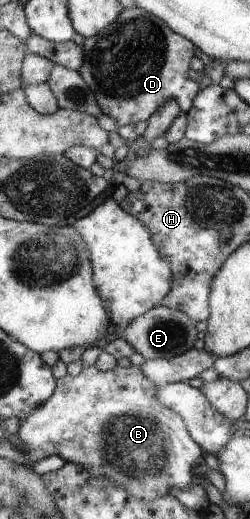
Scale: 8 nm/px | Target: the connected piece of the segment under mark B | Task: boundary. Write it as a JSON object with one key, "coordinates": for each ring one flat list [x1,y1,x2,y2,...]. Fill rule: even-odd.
{"coordinates":[[133,364,131,367,128,367,128,368,122,368,122,367,117,366,115,369,112,369,106,372,99,371,98,368,96,368,95,366,92,366,92,367,83,367,82,372,76,376,73,376,67,373,67,375,65,375,64,377,62,377,62,379,60,379,60,382,58,383,58,386,56,387,55,395,52,395,51,398,49,398,47,402,42,403,40,407,36,407,36,410,32,411,31,415,28,415,28,418,20,420,20,427,18,431,16,432,16,435,18,435,19,439,21,440,21,445,16,446,16,447,18,447,17,448,18,451,24,453,26,465,30,465,30,464,27,464,27,461,30,463,36,463,39,460,48,458,49,456,58,455,59,457,62,457,62,459,64,459,64,461,66,462,83,464,84,467,90,468,91,472,94,472,96,476,99,476,100,479,104,481,104,483,112,483,112,485,116,485,116,483,120,483,120,487,128,487,128,491,130,491,132,495,138,496,139,499,156,499,156,497,160,497,160,495,171,495,170,489,172,489,172,487,174,487,174,489,188,489,189,485,192,485,192,486,203,485,204,486,205,482,207,481,205,479,202,479,202,477,200,477,200,475,196,473,196,467,200,467,200,469,204,469,204,467,207,467,206,463,204,463,204,451,202,451,203,448,200,447,198,443,195,443,194,440,192,440,191,433,187,431,187,425,184,424,184,421,180,419,180,417,176,415,176,413,172,411,171,408,164,407,164,405,160,403,158,399,156,399,156,386,152,385,152,382,148,380,146,376,143,375,143,372,140,371,140,367,134,366]]}

